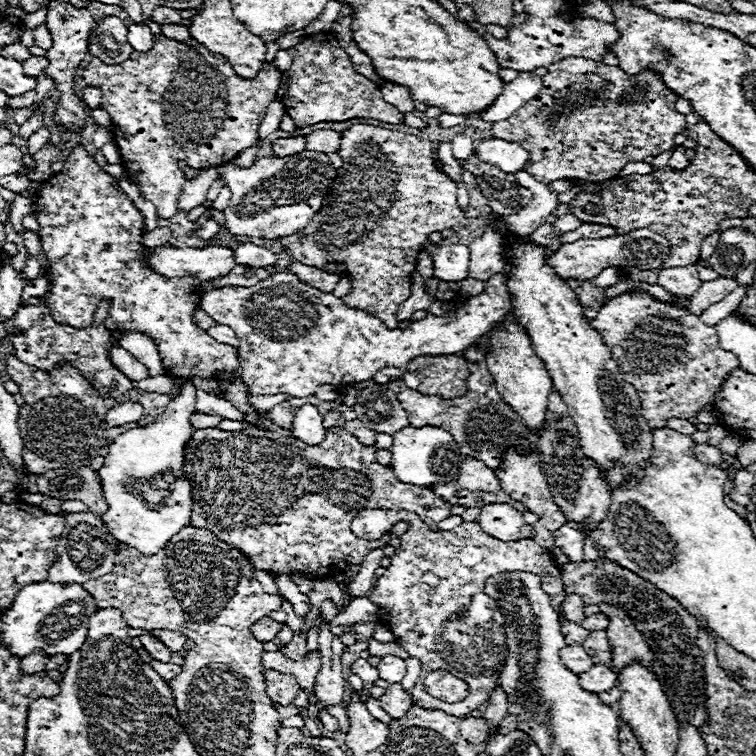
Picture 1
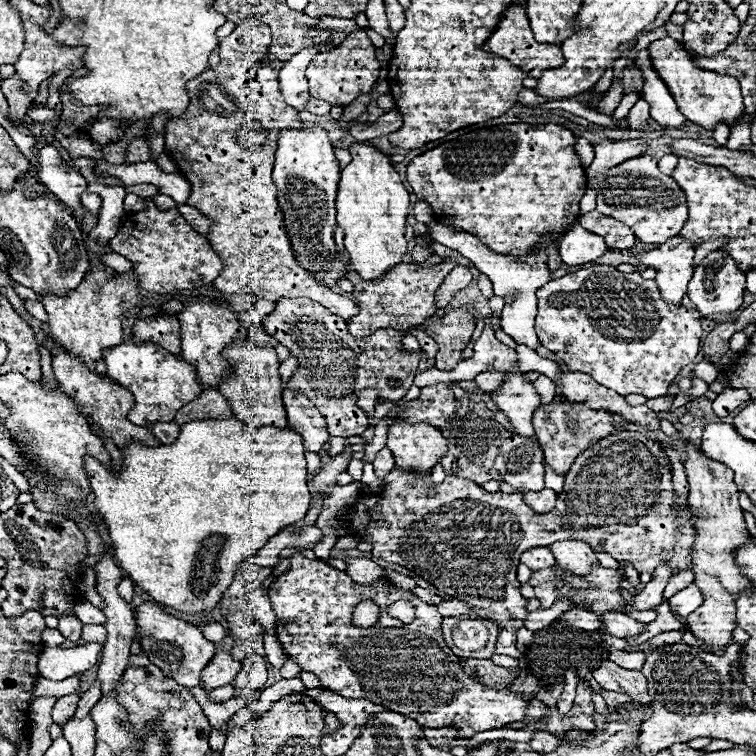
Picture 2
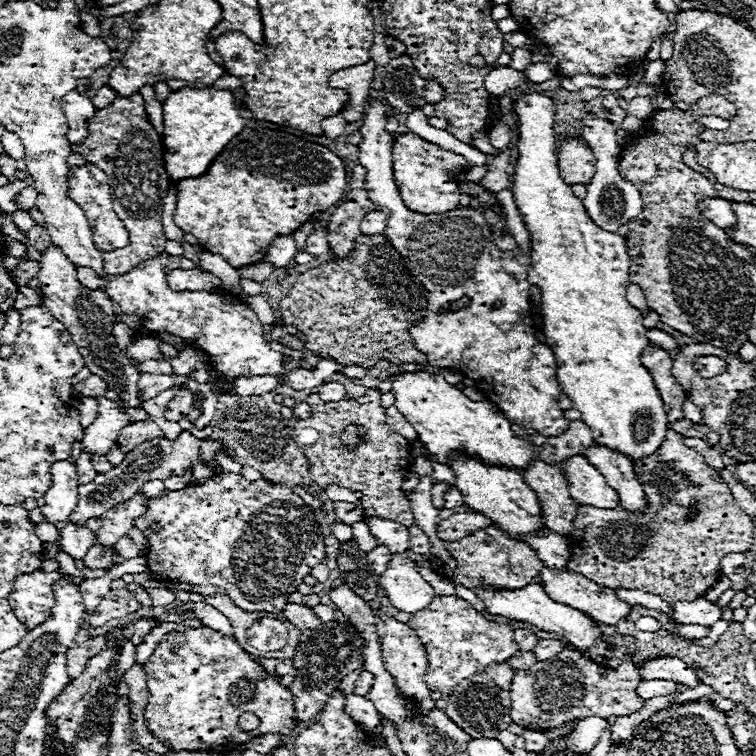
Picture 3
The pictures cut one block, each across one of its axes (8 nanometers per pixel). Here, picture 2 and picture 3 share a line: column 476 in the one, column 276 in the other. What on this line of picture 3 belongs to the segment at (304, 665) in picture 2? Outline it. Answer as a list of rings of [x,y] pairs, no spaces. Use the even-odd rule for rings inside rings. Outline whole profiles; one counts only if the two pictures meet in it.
[[[212,628],[168,632],[144,668],[150,694],[144,712],[146,728],[170,750],[230,752],[256,736],[290,734],[296,728],[292,692],[280,686],[240,644]],[[244,712],[254,712],[260,718],[258,730],[240,730],[238,718]]]

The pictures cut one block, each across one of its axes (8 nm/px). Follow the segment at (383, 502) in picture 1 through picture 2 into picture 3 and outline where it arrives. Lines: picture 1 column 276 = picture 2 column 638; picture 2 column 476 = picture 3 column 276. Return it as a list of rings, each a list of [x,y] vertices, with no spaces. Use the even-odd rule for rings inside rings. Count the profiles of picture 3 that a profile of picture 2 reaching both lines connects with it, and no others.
[[[214,474],[208,478],[206,484],[188,484],[182,490],[176,492],[162,492],[156,498],[148,500],[148,510],[136,520],[136,528],[140,528],[148,540],[148,568],[150,572],[154,572],[160,580],[170,580],[170,582],[184,582],[190,584],[192,592],[202,594],[202,596],[216,596],[216,594],[226,594],[238,608],[242,608],[244,612],[272,612],[272,614],[282,614],[284,606],[288,604],[288,598],[296,592],[296,588],[304,582],[304,576],[310,574],[310,570],[320,564],[326,556],[326,546],[324,546],[324,536],[322,536],[322,528],[316,520],[316,516],[312,514],[312,510],[308,508],[308,504],[296,496],[288,486],[280,486],[280,484],[272,484],[272,482],[264,482],[264,480],[256,480],[250,482],[240,474]],[[152,522],[160,524],[160,530],[154,532],[152,530]]]

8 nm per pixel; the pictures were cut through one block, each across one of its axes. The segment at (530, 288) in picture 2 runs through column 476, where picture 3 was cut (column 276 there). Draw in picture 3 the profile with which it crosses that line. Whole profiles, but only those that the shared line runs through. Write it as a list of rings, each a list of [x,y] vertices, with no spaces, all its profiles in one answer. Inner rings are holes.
[[[288,236],[288,238],[276,238],[264,260],[270,262],[274,268],[284,268],[294,260],[294,256],[296,256],[296,242],[292,236]]]

